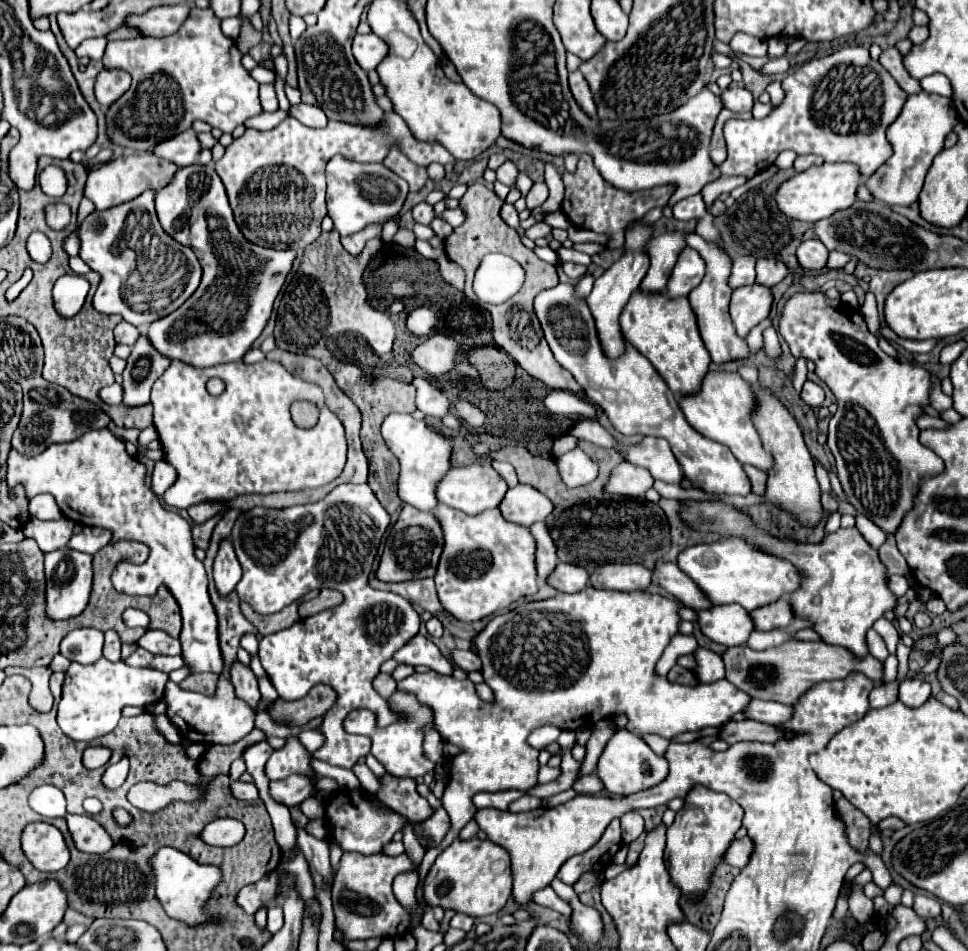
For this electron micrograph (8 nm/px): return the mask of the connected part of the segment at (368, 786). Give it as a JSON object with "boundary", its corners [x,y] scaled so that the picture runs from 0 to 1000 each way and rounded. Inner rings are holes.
{"boundary":[[[367,803],[367,805],[365,805],[365,812],[367,812],[367,816],[371,818],[375,831],[379,831],[379,833],[383,833],[383,835],[392,833],[394,822],[392,822],[392,818],[379,808],[379,803]]]}

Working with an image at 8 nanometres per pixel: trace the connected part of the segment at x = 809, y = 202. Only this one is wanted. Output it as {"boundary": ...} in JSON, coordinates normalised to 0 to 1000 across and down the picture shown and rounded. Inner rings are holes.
{"boundary":[[[848,172],[838,175],[832,181],[821,183],[813,191],[805,193],[801,202],[801,212],[809,225],[827,233],[844,233],[848,229],[856,229],[861,223],[877,219],[883,212],[883,202],[887,196],[887,179],[881,172]]]}

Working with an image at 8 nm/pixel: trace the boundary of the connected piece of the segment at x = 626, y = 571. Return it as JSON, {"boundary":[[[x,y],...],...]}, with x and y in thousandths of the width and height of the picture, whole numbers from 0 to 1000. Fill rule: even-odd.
{"boundary":[[[623,593],[611,601],[611,616],[627,618],[627,620],[642,620],[642,623],[656,623],[668,620],[673,614],[673,599],[658,595],[658,593]]]}

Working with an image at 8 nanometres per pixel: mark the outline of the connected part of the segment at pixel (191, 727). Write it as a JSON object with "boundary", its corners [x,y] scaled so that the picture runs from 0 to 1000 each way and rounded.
{"boundary":[[[230,711],[228,726],[216,734],[204,728],[191,728],[185,723],[185,719],[179,719],[177,715],[170,721],[170,740],[173,740],[173,755],[185,766],[187,774],[195,780],[216,780],[216,782],[241,782],[255,774],[263,763],[263,747],[247,736],[243,730],[243,723],[239,721],[237,713]]]}

